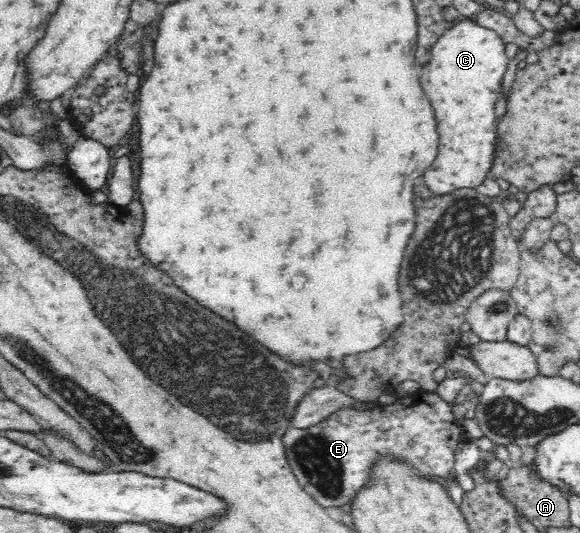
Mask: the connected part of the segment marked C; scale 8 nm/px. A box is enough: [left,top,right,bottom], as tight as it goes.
[420,18,510,194]

